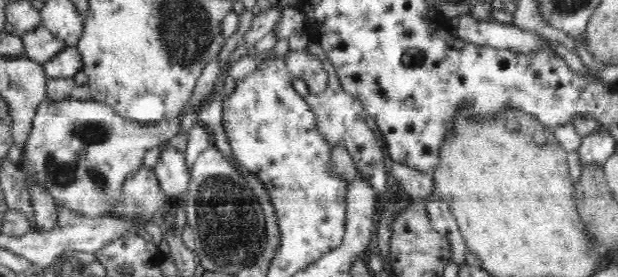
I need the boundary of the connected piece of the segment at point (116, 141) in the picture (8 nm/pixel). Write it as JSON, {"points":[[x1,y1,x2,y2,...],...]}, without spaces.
{"points":[[220,56,203,68,187,108,180,115,158,123,133,122,122,118,112,107,94,99,42,101,36,108,32,128,21,150,20,169,23,179,35,180,37,185,53,196,57,206,65,206,82,216,106,216,120,197,124,180,143,166,146,152,178,134,188,112,198,110,222,72]]}

